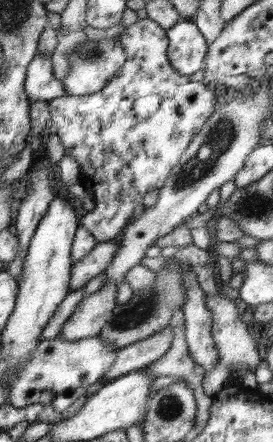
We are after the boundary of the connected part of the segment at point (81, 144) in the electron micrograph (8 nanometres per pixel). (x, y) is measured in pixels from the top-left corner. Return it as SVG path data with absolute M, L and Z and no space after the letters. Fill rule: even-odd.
M138 19L136 23L126 27L117 39L124 47L127 59L100 92L84 96L69 94L49 101L55 133L64 145L65 154L79 162L80 181L95 202L94 208L80 218L79 226L86 228L97 243L120 239L121 233L134 219L134 208L143 202L145 194L155 188L159 191L165 185L172 168L178 164L194 137L210 120L218 103L213 85L202 81L194 82L190 80L192 75L180 74L171 65L168 58L169 41L166 31L160 28L155 20ZM150 92L156 92L161 96L161 111L146 119L138 120L132 110L132 104L134 100Z

